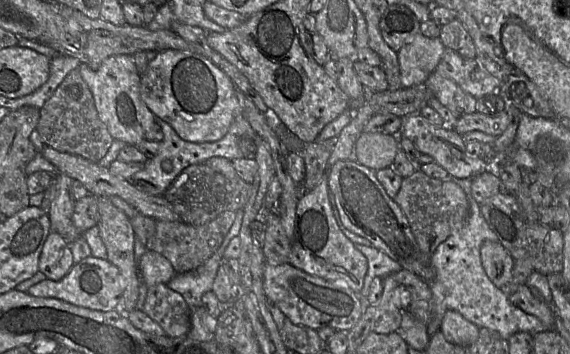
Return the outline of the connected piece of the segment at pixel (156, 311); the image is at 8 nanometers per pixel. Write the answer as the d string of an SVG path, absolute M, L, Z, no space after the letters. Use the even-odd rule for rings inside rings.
M167 284L148 288L142 310L159 324L169 337L184 337L190 330L191 309L183 296L170 289Z

